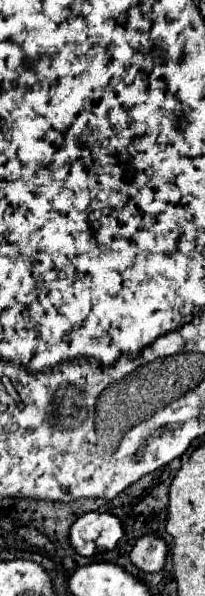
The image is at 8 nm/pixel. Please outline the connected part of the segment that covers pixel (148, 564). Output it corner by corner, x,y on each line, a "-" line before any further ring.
145,535
135,543
129,557
139,571
159,573
165,565
165,555
167,555
167,545
153,535

